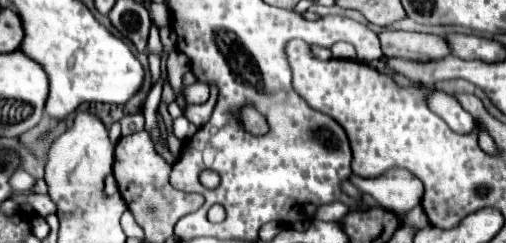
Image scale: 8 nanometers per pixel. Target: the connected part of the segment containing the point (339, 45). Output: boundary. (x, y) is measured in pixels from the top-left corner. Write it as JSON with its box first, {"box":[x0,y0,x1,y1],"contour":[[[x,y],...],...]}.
{"box":[332,42,356,60],"contour":[[[336,42],[332,48],[332,58],[346,58],[346,60],[356,60],[354,46],[348,42]]]}

